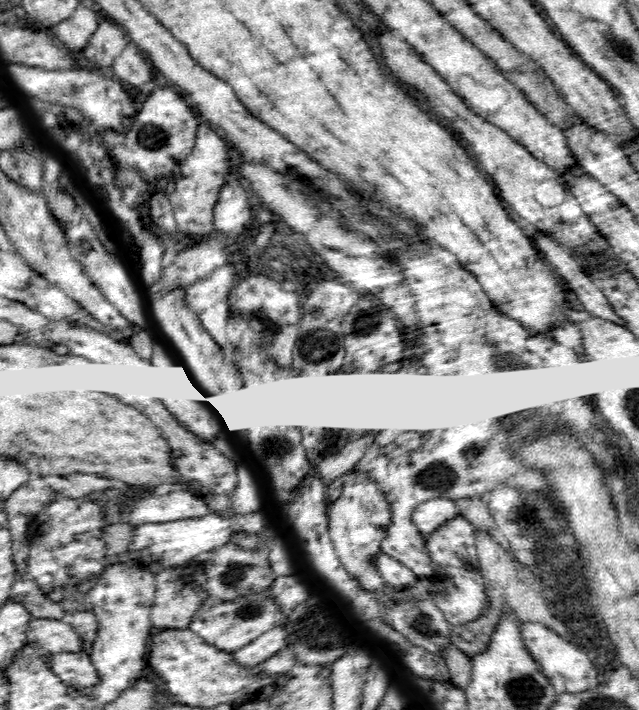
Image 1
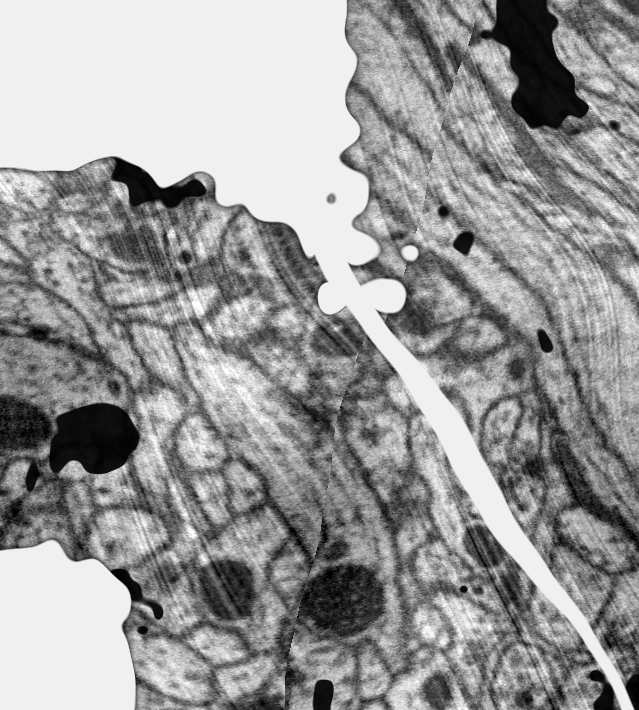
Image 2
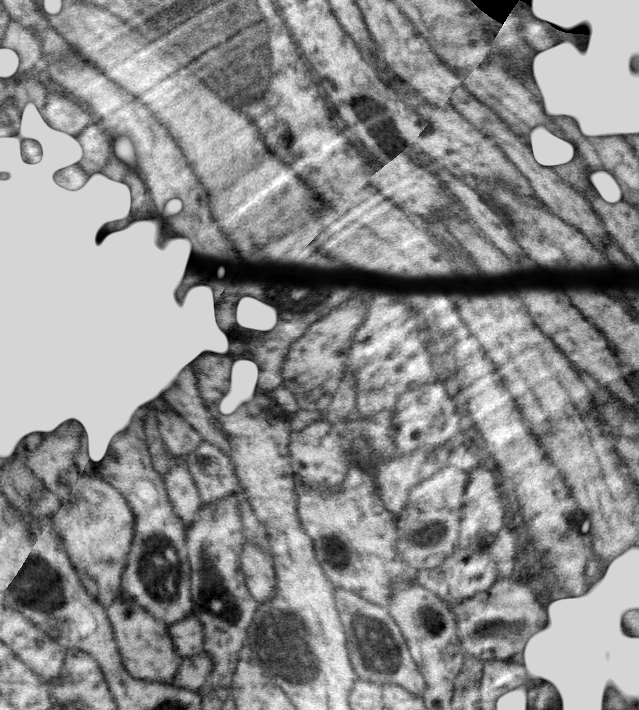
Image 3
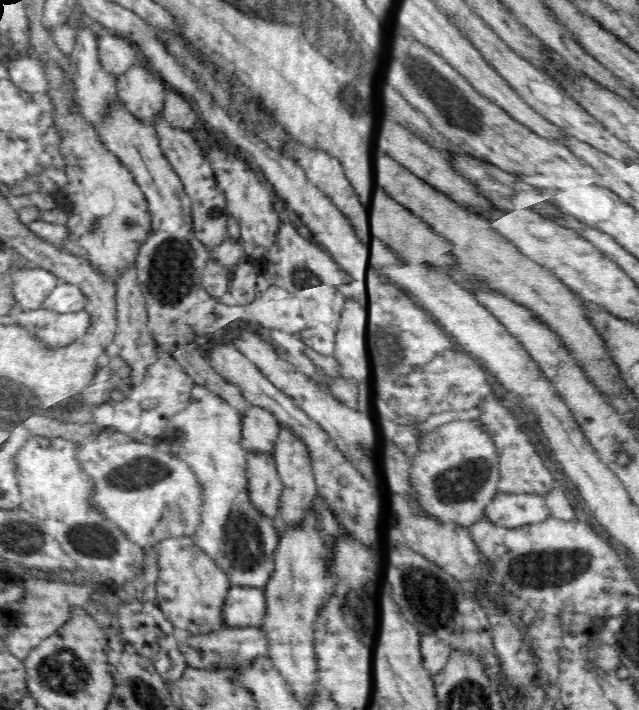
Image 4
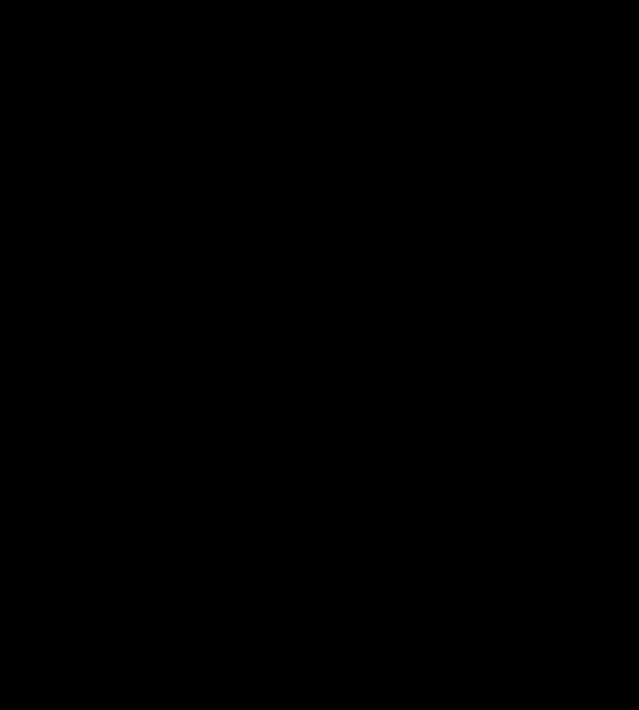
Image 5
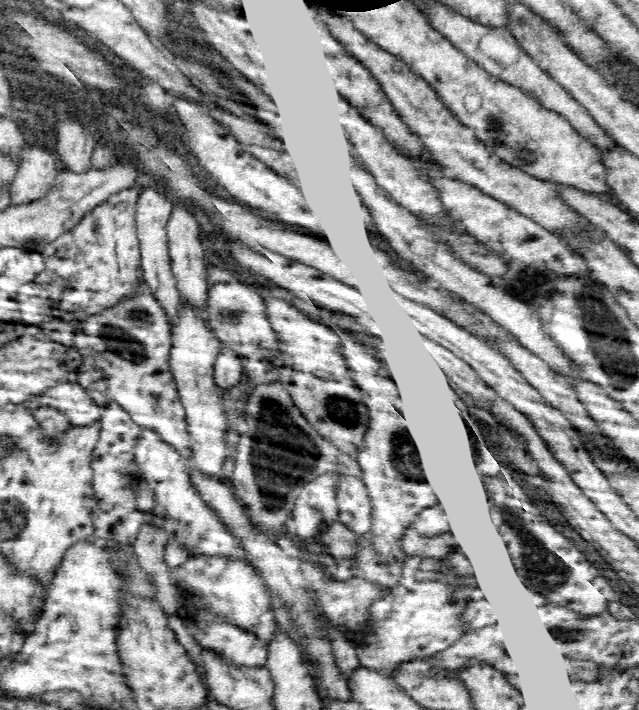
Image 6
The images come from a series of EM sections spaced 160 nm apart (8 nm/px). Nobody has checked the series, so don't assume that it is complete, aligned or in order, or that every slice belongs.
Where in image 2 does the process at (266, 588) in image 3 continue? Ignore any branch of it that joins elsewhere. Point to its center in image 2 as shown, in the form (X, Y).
(290, 568)

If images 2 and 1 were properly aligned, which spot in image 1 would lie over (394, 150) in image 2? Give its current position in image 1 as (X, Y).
(338, 165)

